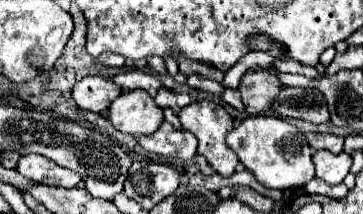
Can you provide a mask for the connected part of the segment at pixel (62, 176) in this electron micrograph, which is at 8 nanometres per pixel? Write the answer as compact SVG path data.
M24 155L18 161L18 173L36 183L62 185L62 187L78 187L82 185L82 177L70 169L62 169L52 159L44 155Z

